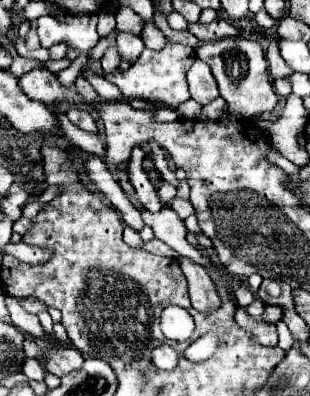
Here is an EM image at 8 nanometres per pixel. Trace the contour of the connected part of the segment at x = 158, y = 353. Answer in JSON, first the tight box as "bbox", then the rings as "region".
{"bbox":[153,344,179,370],"region":[[[163,344],[163,346],[153,350],[153,362],[161,370],[173,370],[177,366],[177,362],[179,362],[179,354],[171,346]]]}

